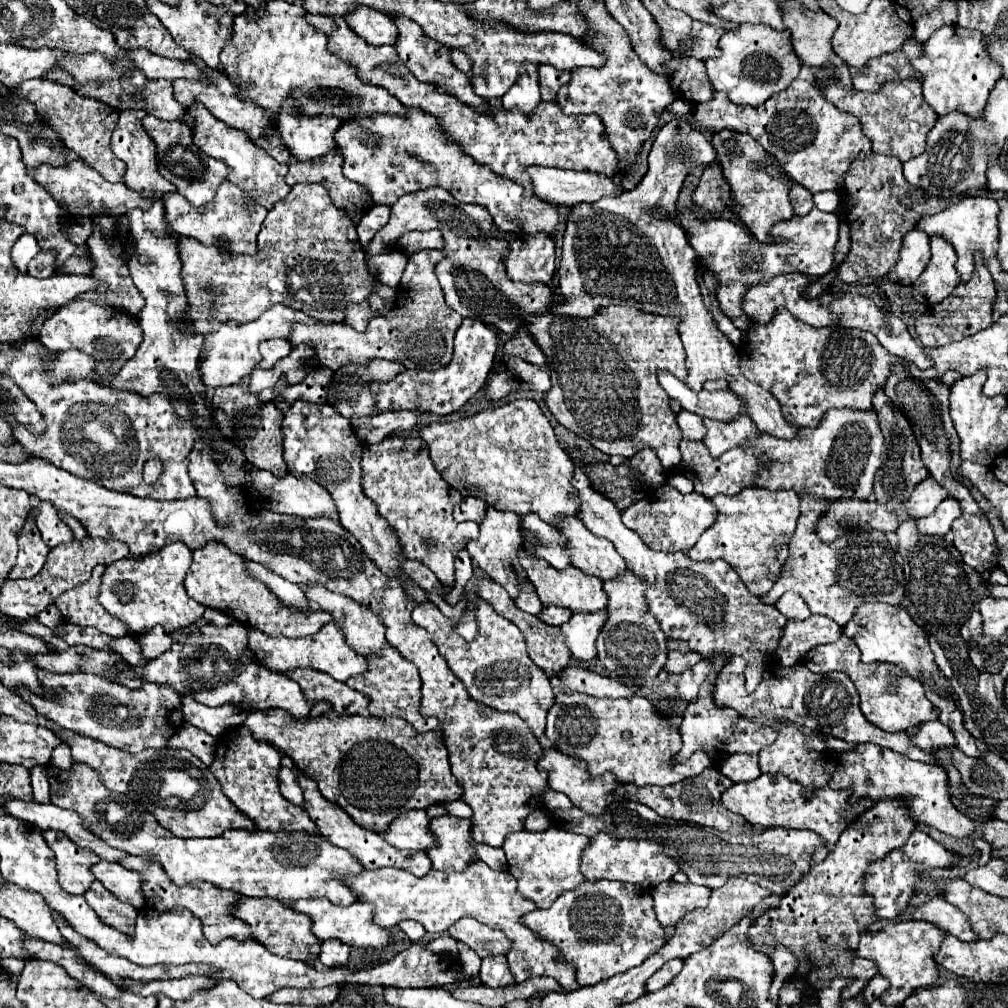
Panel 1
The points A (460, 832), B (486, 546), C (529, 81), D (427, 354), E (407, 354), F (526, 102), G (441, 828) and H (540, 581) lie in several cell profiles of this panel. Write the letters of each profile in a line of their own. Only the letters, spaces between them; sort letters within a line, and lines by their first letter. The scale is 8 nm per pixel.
A G
B
C F
D E
H

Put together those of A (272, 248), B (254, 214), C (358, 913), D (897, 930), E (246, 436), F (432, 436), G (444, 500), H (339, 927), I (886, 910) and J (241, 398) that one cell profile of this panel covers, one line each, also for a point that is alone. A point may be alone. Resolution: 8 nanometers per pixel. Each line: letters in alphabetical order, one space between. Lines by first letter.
A
B
C H
D
E J
F
G
I

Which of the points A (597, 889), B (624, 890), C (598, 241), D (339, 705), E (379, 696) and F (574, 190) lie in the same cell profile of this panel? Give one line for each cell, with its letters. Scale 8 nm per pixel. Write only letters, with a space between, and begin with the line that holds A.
A B
C
D
E
F

